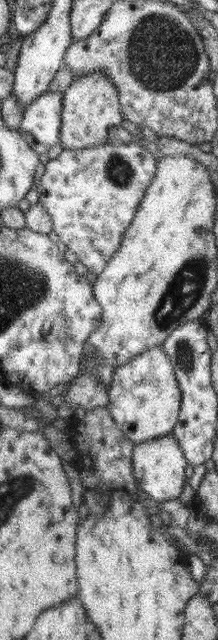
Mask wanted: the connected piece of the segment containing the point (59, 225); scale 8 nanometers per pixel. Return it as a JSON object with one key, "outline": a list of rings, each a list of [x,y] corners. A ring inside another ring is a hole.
{"outline":[[[139,143],[83,148],[79,151],[63,150],[55,159],[49,159],[41,168],[37,188],[39,204],[46,209],[52,220],[52,230],[71,253],[77,256],[88,270],[99,274],[103,272],[109,259],[119,250],[125,231],[135,218],[141,199],[145,196],[151,180],[156,174],[157,159],[147,148]]]}

